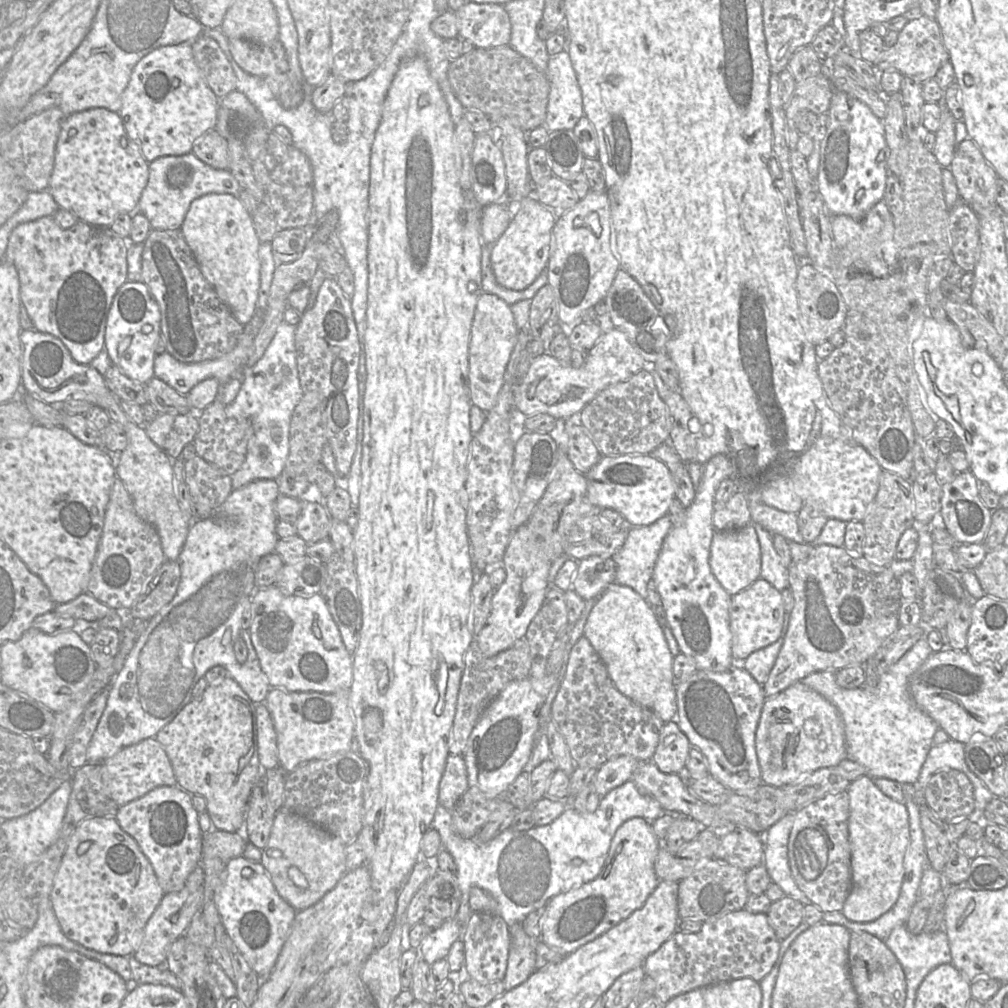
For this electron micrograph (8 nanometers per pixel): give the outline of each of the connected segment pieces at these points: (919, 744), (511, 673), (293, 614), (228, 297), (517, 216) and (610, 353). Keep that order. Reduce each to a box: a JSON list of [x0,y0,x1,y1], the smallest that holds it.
[[801,637,940,784],[449,638,530,756],[248,585,353,694],[181,193,261,325],[490,196,556,290],[515,329,646,419]]

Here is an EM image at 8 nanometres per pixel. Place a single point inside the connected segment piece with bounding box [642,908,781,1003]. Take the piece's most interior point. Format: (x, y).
(740, 944)

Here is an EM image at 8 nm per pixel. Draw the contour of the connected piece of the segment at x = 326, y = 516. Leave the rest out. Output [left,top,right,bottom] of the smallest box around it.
[294,498,332,543]

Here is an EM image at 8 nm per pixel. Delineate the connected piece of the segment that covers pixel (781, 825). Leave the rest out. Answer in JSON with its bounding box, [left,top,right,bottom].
[762,812,812,905]

